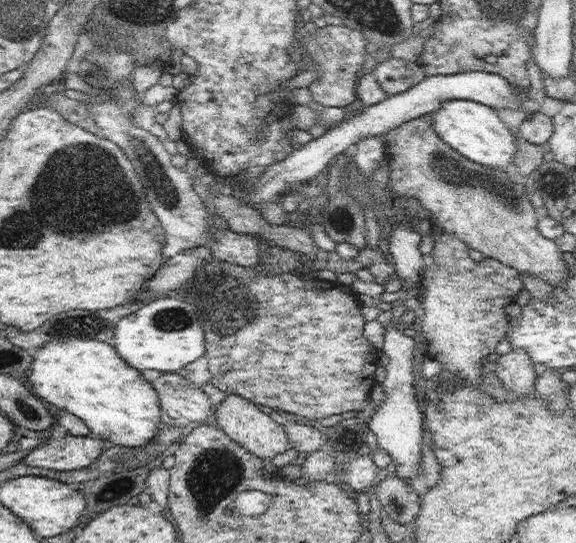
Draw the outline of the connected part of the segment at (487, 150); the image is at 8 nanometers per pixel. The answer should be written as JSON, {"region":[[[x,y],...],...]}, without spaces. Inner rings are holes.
{"region":[[[466,99],[445,101],[434,115],[434,130],[451,148],[459,151],[474,164],[504,171],[516,155],[516,133],[498,117],[495,109]]]}

